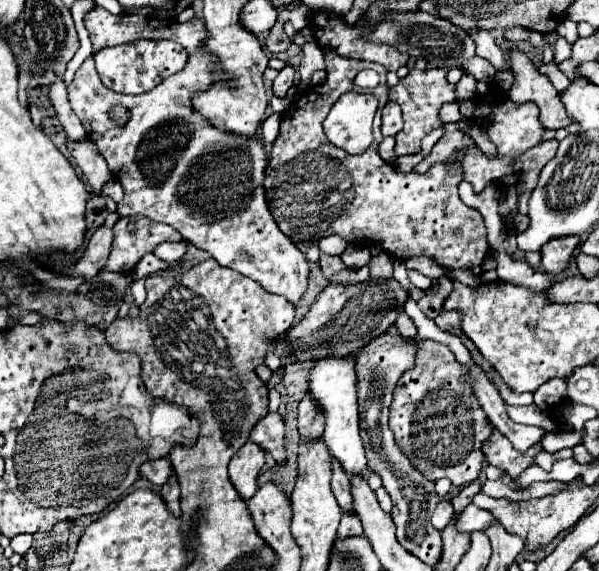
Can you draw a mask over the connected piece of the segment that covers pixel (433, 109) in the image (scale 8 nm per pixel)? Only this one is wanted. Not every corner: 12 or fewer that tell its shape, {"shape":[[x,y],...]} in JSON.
{"shape":[[413,69],[389,91],[401,105],[395,153],[421,153],[455,101],[445,69]]}

